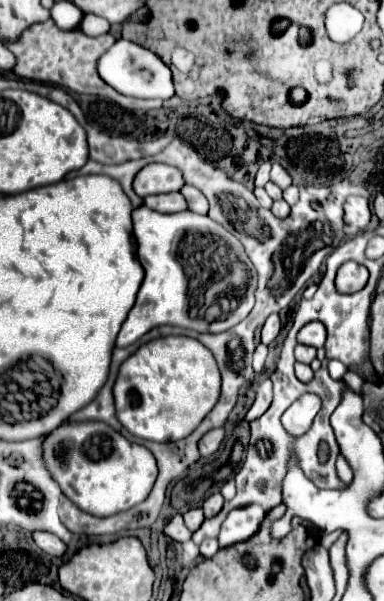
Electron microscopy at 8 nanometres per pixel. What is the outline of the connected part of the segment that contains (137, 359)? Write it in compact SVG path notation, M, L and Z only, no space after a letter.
M168 335L140 345L118 371L114 383L116 417L132 435L150 441L180 441L212 411L220 395L220 373L212 353L192 337Z

